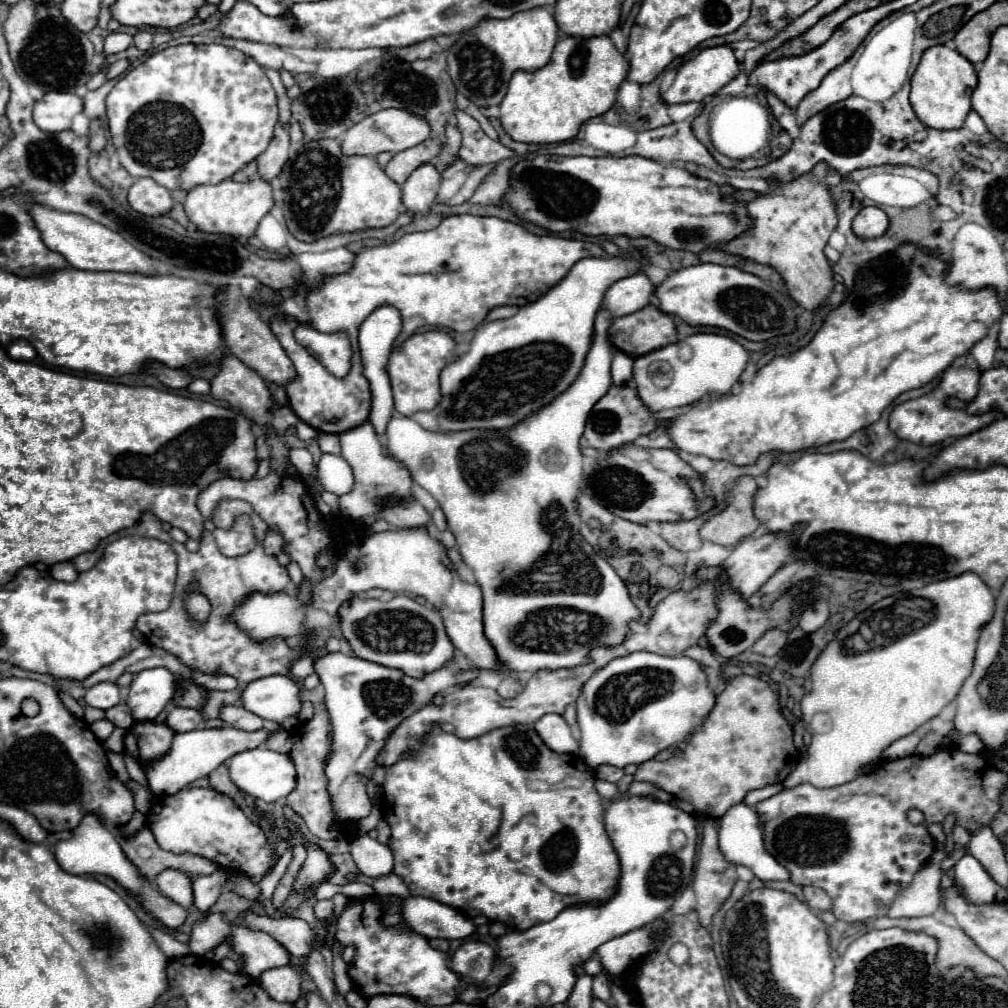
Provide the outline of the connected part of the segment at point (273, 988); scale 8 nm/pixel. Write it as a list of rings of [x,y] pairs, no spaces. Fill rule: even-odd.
[[[299,957],[295,959],[293,965],[263,971],[259,977],[261,987],[275,1001],[293,1001],[295,1003],[301,997],[301,981],[303,981],[305,965],[307,965],[307,959]]]

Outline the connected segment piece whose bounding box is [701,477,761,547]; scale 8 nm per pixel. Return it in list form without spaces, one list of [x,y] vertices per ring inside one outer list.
[[[741,477],[729,491],[727,509],[701,527],[701,539],[723,547],[735,547],[743,537],[759,529],[761,523],[753,513],[757,489],[759,483],[753,477]]]

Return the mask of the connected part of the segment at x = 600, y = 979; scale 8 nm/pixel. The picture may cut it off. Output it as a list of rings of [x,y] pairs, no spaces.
[[[605,975],[593,977],[593,995],[605,1003],[611,1003],[611,981]]]

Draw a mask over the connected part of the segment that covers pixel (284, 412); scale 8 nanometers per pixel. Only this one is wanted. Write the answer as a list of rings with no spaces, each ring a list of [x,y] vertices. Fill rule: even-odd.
[[[281,407],[275,411],[275,417],[273,417],[273,429],[277,433],[285,433],[285,429],[289,429],[291,425],[295,425],[299,421],[299,417],[289,409],[289,407]]]

